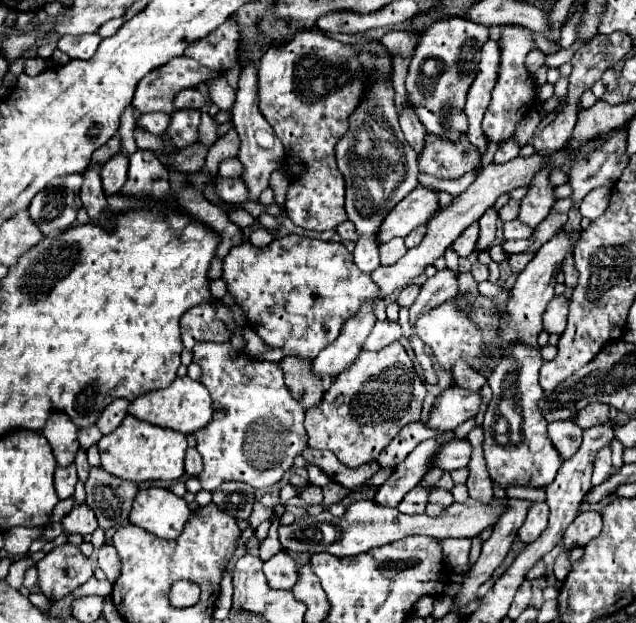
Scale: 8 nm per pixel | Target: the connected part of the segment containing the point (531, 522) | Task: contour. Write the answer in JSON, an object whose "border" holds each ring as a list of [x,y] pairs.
{"border":[[[533,502],[531,510],[527,512],[527,518],[525,518],[523,526],[519,528],[519,538],[525,544],[535,542],[535,538],[539,538],[541,532],[547,528],[547,518],[549,518],[547,502]]]}

